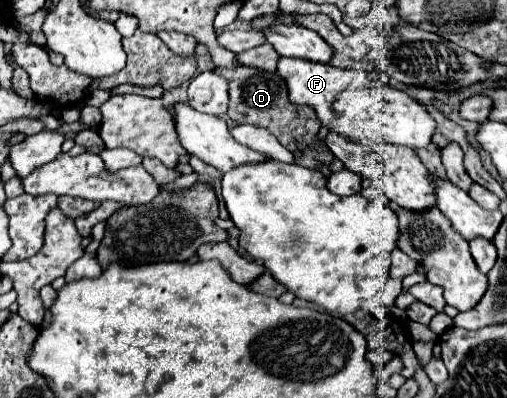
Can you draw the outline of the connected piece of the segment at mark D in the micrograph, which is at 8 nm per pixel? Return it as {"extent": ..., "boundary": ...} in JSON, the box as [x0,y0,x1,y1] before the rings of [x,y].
{"extent":[214,60,322,152],"boundary":[[[234,60],[234,68],[214,68],[230,84],[230,108],[228,116],[238,124],[256,124],[268,128],[282,146],[290,152],[306,148],[322,148],[318,144],[320,122],[312,108],[294,106],[288,102],[288,90],[284,80],[276,72],[262,72],[260,68],[250,68]]]}

